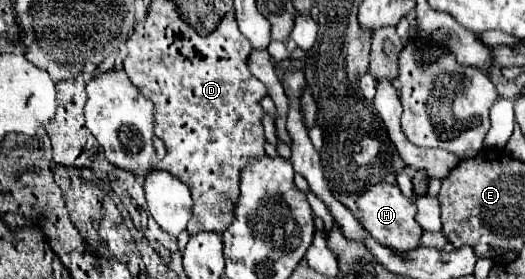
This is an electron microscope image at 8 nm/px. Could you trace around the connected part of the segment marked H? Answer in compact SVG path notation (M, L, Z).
M380 181L376 185L372 185L368 191L360 193L358 201L358 211L356 211L356 219L358 223L382 245L404 253L410 249L416 249L420 245L420 235L422 235L422 227L414 221L416 215L416 205L412 203L412 199L404 197L400 193L400 189L396 185L388 185L386 181Z

